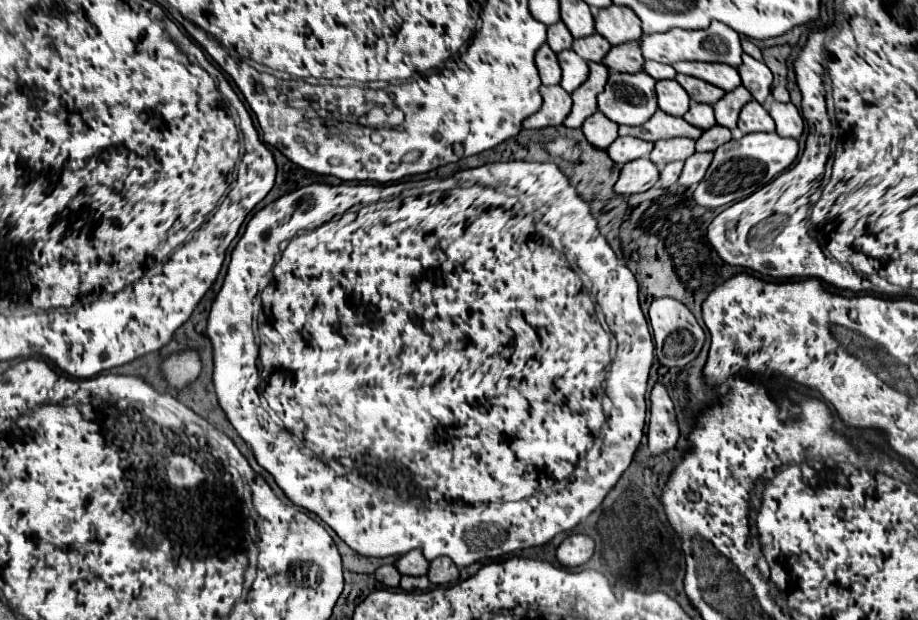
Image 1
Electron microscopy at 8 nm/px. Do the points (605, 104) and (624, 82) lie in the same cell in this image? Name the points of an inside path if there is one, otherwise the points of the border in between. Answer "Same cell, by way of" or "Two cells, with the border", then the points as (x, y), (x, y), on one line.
Same cell, by way of (617, 97)

